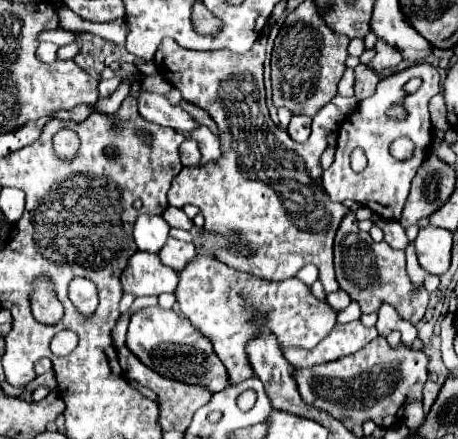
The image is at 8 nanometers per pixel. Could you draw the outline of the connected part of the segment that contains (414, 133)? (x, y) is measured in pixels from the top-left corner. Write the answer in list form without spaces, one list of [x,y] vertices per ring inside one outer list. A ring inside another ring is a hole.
[[[424,61],[380,79],[380,83],[376,87],[376,93],[372,97],[360,101],[358,107],[354,109],[354,113],[350,113],[346,117],[346,121],[342,123],[342,127],[338,131],[336,159],[328,167],[328,171],[322,173],[322,187],[326,189],[330,201],[344,203],[346,199],[350,199],[350,201],[356,201],[364,207],[370,207],[380,217],[400,219],[402,207],[404,207],[404,203],[408,199],[408,193],[410,193],[410,181],[416,175],[416,169],[420,167],[420,163],[424,161],[426,149],[432,141],[428,101],[438,91],[440,91],[440,75],[438,75],[438,71],[432,63],[424,63]],[[412,77],[420,77],[422,85],[416,93],[410,95],[410,93],[404,91],[404,85]],[[394,101],[402,101],[408,107],[408,119],[406,121],[394,121],[394,119],[386,117],[386,109]],[[398,137],[408,137],[408,139],[414,141],[414,153],[406,161],[398,161],[390,155],[390,145]],[[356,147],[362,147],[366,151],[366,157],[368,157],[368,165],[360,173],[354,173],[352,167],[350,167],[350,153]]]

